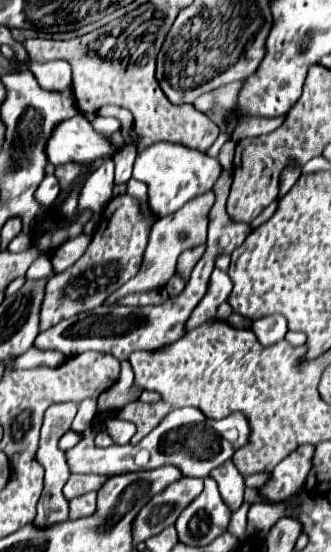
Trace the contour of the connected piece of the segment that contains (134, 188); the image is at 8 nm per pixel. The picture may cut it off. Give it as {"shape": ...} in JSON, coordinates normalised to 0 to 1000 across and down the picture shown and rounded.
{"shape":[[[393,322],[387,330],[381,330],[381,348],[393,351],[393,355],[405,355],[405,359],[417,359],[423,366],[429,366],[429,380],[435,384],[447,384],[447,373],[441,373],[441,362],[447,362],[447,351],[441,351],[441,337],[429,333],[429,330],[417,330],[417,326],[405,326],[405,322]]]}

